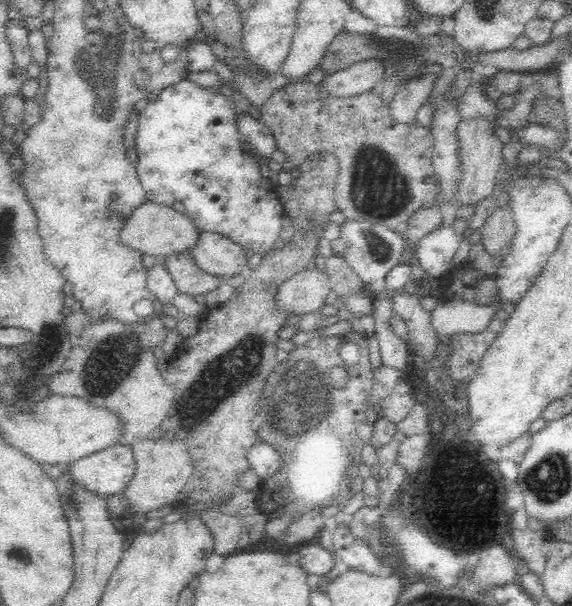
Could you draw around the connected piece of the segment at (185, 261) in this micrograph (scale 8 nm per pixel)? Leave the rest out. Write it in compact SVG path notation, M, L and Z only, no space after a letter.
M190 251L175 252L163 257L179 292L193 296L207 294L225 280L220 275L203 271Z

